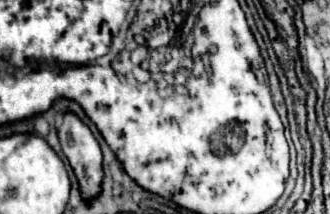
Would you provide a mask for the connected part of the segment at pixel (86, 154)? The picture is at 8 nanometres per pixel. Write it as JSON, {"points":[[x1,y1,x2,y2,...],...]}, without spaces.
{"points":[[68,110,58,128,58,138,62,152,78,176,82,196,96,196,102,182,102,152,92,130,74,112]]}

